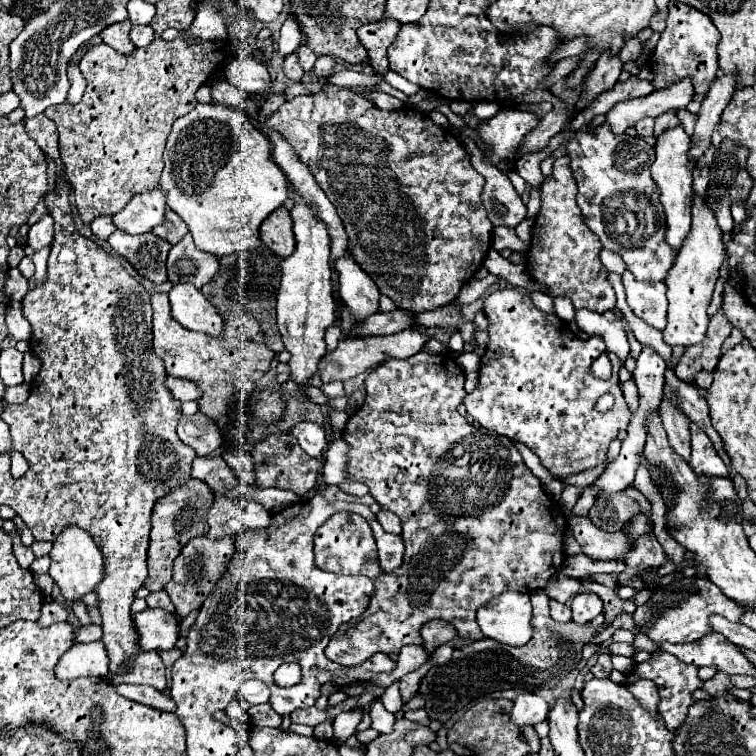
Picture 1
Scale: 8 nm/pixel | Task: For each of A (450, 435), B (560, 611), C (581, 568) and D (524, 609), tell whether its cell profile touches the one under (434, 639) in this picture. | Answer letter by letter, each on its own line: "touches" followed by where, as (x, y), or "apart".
A: touches (436, 619)
B: apart
C: apart
D: apart

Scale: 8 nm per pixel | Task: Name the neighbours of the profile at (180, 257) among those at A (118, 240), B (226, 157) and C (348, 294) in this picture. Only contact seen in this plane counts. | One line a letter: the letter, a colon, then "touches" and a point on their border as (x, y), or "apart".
A: touches (166, 262)
B: touches (199, 248)
C: apart

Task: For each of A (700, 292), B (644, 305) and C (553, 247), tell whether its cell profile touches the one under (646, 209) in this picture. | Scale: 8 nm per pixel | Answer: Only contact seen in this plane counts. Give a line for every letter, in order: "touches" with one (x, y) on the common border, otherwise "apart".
A: touches (670, 266)
B: touches (643, 280)
C: touches (577, 202)

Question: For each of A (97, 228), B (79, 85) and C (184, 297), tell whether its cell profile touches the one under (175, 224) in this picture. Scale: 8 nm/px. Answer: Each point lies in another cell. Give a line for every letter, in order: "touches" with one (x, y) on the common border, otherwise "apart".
A: apart
B: apart
C: apart

